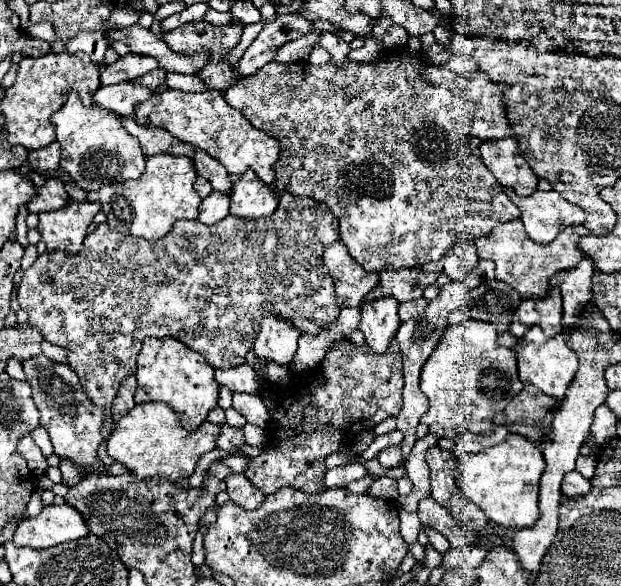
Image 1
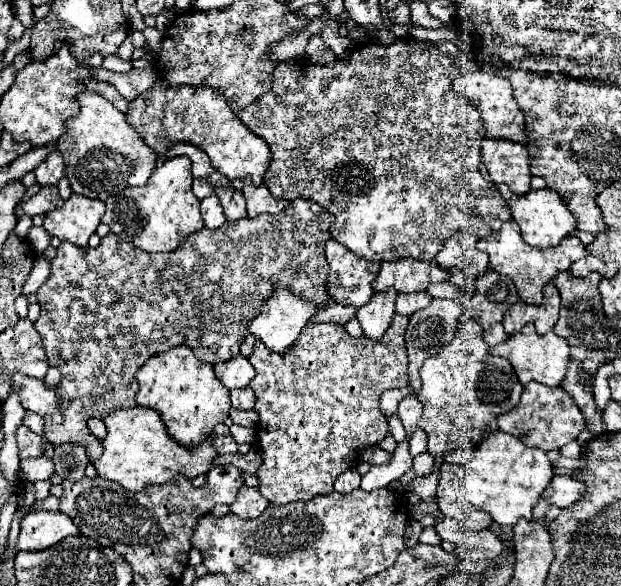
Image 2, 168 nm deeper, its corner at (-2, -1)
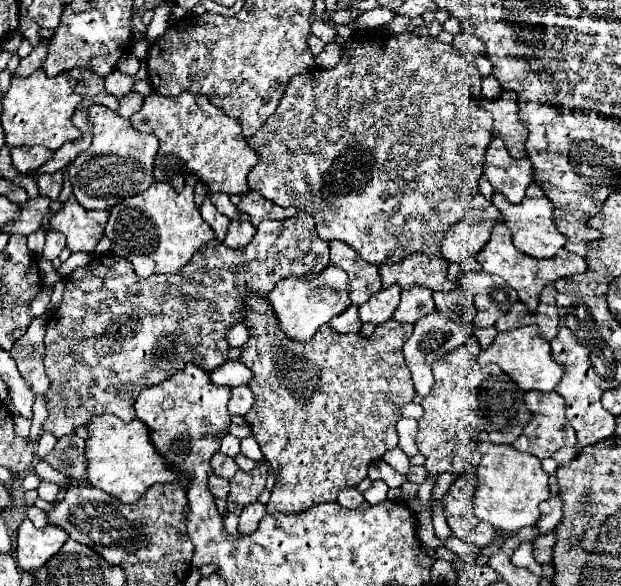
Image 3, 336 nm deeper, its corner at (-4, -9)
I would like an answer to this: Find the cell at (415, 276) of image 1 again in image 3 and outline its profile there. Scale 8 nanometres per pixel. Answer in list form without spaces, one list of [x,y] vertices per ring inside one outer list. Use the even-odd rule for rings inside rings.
[[[415,252],[395,264],[389,262],[379,266],[379,274],[381,274],[383,288],[391,284],[399,284],[401,288],[421,284],[431,290],[447,292],[455,288],[455,282],[447,278],[447,266],[449,262],[441,254],[435,258],[429,258],[421,252]]]

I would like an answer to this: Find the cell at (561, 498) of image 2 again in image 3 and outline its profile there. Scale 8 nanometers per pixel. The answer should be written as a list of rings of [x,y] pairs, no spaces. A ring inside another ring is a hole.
[[[551,496],[549,500],[545,500],[543,504],[539,504],[541,510],[541,518],[535,524],[535,528],[539,530],[539,534],[549,534],[557,528],[557,524],[563,518],[563,504],[559,496]]]

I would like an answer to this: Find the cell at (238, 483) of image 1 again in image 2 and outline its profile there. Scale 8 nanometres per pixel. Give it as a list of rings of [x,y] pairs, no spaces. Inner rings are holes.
[[[241,486],[235,502],[231,504],[231,512],[237,514],[239,518],[257,518],[267,506],[269,502],[259,494],[257,488]]]

